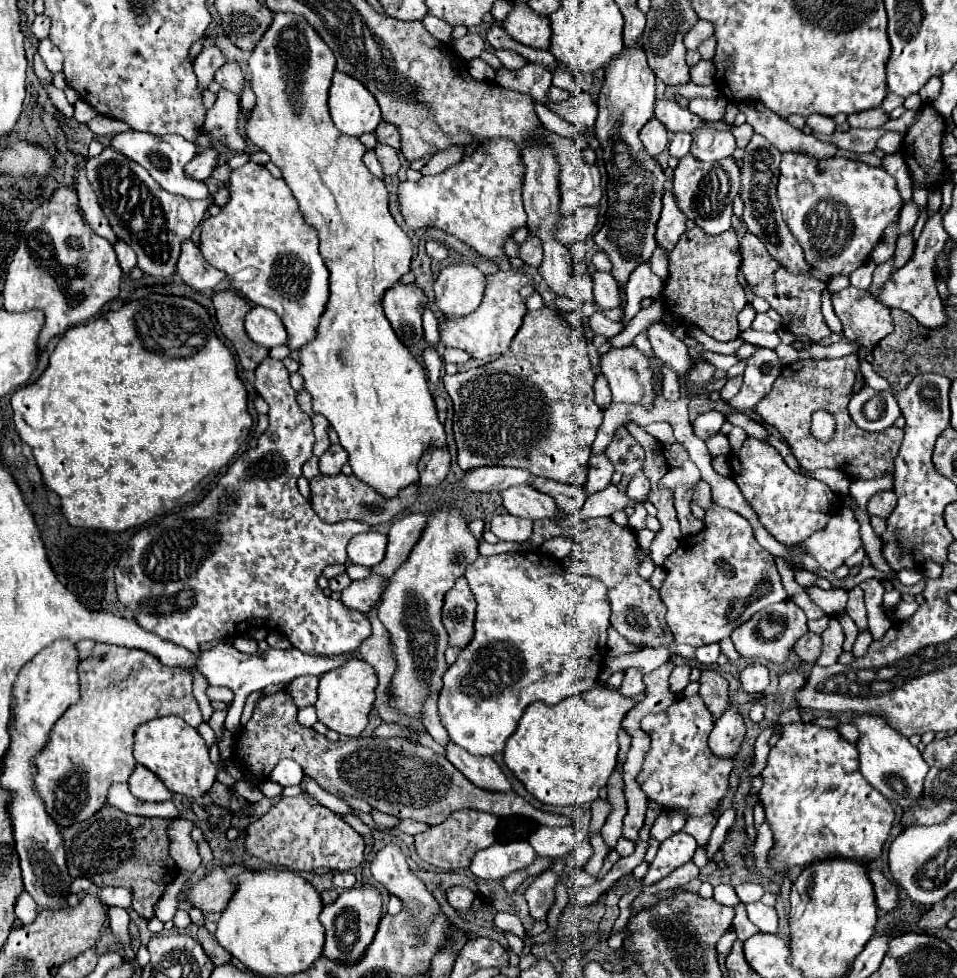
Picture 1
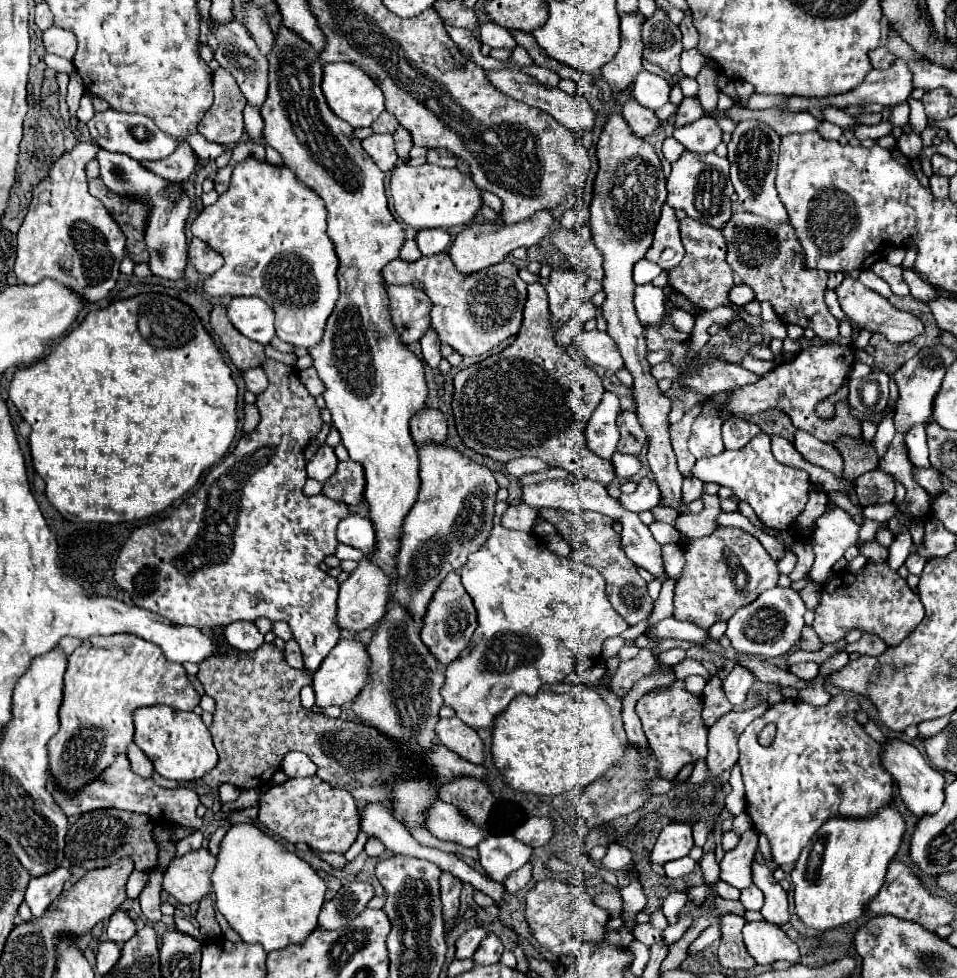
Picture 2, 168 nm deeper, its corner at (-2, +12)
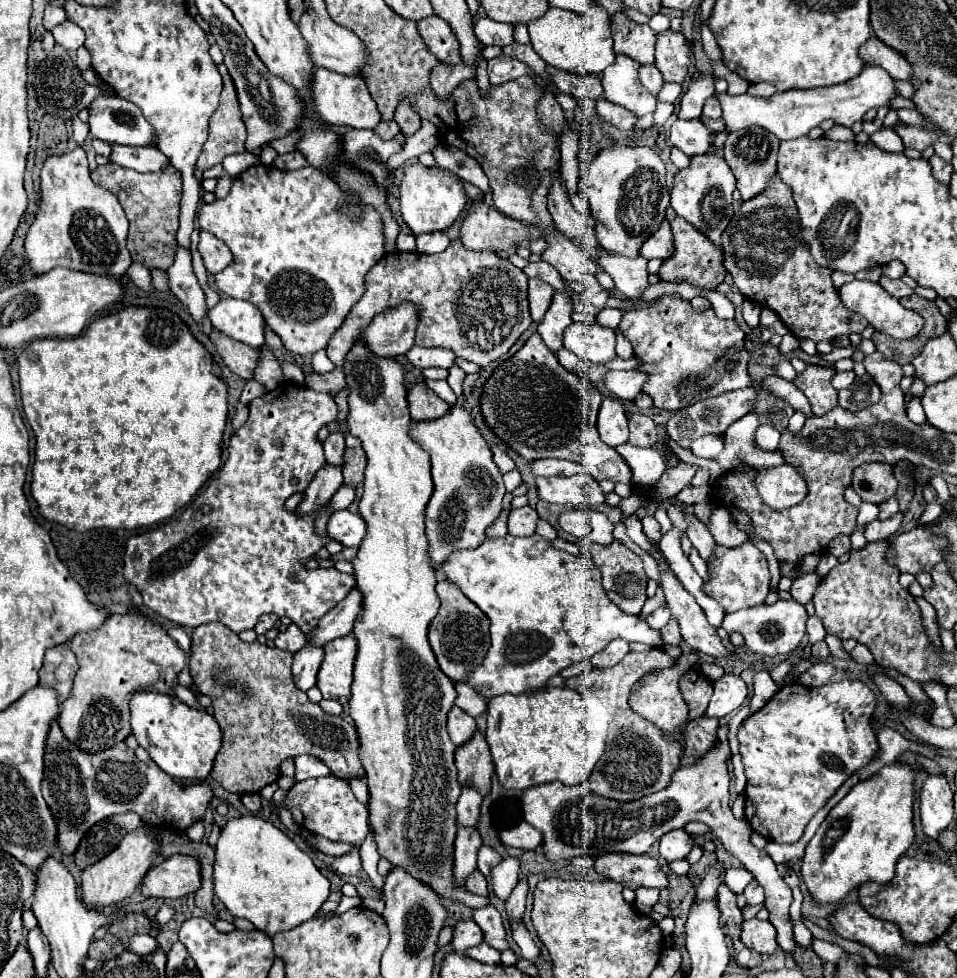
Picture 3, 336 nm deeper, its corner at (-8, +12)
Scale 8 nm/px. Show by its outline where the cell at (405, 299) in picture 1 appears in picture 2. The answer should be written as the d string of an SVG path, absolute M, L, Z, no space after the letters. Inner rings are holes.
M388 285L386 295L390 301L390 321L402 343L410 345L420 341L430 327L432 303L428 295L410 285Z

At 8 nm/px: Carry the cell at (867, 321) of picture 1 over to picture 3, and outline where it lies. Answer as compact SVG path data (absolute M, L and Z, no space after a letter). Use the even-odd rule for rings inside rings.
M852 281L852 283L844 283L840 289L838 289L838 295L844 303L844 307L848 307L850 311L862 315L876 331L880 333L886 333L894 339L912 339L918 335L918 331L924 327L924 319L916 313L916 311L910 311L906 307L902 307L898 303L898 299L894 299L892 295L888 295L878 283L872 283L872 281Z

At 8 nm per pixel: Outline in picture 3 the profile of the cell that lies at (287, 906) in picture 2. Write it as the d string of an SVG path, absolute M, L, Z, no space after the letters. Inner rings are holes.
M238 817L230 819L216 843L216 863L214 863L214 893L226 905L234 917L248 919L258 931L274 937L280 931L300 927L308 919L314 919L322 903L328 899L330 881L318 871L310 855L306 855L286 833L274 827L270 821L260 817Z

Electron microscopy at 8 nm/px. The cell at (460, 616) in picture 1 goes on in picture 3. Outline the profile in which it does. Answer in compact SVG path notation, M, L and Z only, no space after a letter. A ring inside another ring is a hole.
M448 579L436 583L436 593L442 601L438 615L428 627L428 639L438 659L438 665L454 681L464 681L466 673L484 661L488 651L488 617L460 593L460 587L452 585Z

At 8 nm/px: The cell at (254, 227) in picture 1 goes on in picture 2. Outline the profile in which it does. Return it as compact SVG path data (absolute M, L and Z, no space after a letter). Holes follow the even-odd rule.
M246 159L238 163L230 187L210 207L192 221L194 237L206 241L224 257L224 265L204 281L204 291L212 297L252 295L264 299L276 315L276 337L294 345L312 349L322 341L324 325L340 299L338 291L338 257L334 243L326 235L326 211L322 199L310 187L298 183L298 177L288 167L276 167L266 161Z

